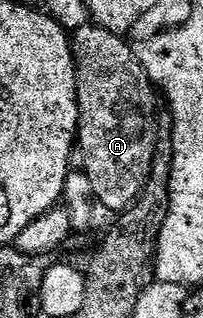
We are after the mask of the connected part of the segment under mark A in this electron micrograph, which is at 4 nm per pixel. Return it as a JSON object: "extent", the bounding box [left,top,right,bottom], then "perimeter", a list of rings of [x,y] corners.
{"extent":[71,23,158,211],"perimeter":[[[89,23],[78,27],[71,34],[72,42],[72,58],[76,60],[76,98],[78,99],[78,149],[84,152],[84,164],[82,164],[83,173],[90,179],[93,187],[93,195],[95,200],[105,205],[108,209],[116,209],[115,211],[123,211],[132,205],[138,199],[138,195],[144,189],[146,179],[150,175],[150,167],[154,159],[154,151],[156,150],[156,142],[158,134],[156,134],[156,97],[158,101],[158,90],[153,85],[152,80],[148,77],[148,72],[142,67],[140,60],[134,55],[131,45],[124,40],[123,37],[114,35],[110,31],[106,31],[102,26]]]}

